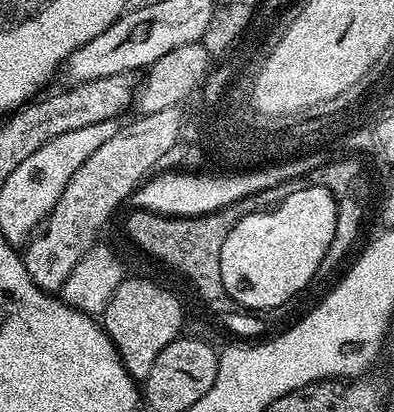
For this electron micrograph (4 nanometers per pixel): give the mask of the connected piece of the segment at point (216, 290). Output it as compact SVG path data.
M354 160L348 163L337 163L337 167L325 167L325 171L319 168L311 172L307 172L304 178L283 181L282 184L275 185L271 189L263 189L254 195L243 197L237 203L229 206L229 211L223 211L222 215L215 215L205 220L177 220L174 215L160 215L154 211L138 211L130 210L130 215L125 219L125 231L129 234L128 242L140 249L150 260L156 261L163 265L166 263L169 267L174 267L177 271L182 271L191 282L197 286L197 291L205 299L220 300L225 295L223 289L223 281L221 280L221 254L223 253L223 241L227 241L227 233L231 233L231 229L235 229L235 225L243 217L255 215L258 211L270 206L269 199L272 201L280 201L291 197L291 193L299 193L299 189L306 187L317 187L320 183L326 183L327 189L333 194L333 199L337 203L337 237L335 242L339 245L341 253L348 252L349 246L357 239L357 230L361 227L361 207L357 204L357 195L353 192L353 182L357 179L358 164Z

